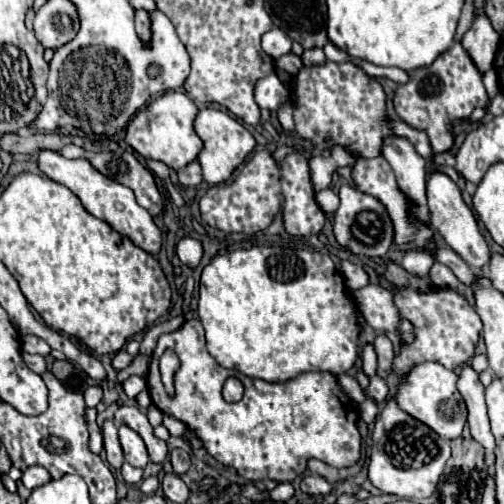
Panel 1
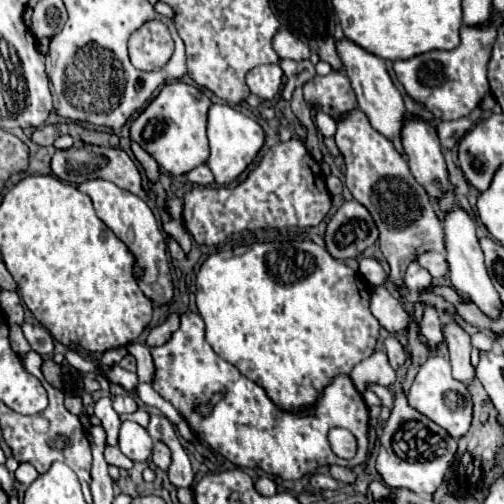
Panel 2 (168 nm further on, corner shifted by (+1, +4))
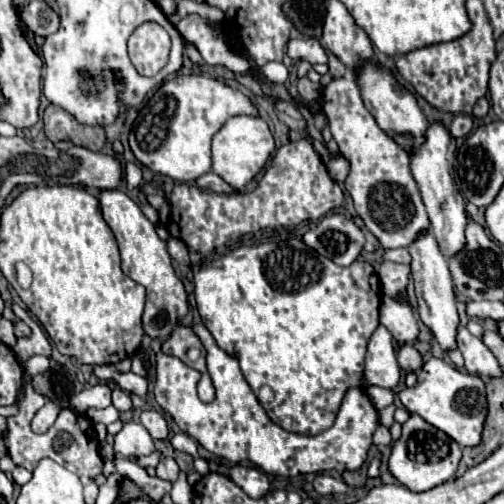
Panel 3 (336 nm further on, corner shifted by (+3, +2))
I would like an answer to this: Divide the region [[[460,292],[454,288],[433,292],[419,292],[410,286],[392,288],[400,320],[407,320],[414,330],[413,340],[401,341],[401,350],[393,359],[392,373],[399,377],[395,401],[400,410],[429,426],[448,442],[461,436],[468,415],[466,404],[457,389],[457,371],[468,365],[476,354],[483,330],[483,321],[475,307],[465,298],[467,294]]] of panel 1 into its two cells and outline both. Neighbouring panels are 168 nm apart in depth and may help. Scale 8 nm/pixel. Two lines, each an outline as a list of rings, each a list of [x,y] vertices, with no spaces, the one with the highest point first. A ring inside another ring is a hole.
[[[396,286],[392,288],[393,300],[400,320],[407,320],[413,327],[414,337],[410,342],[401,341],[399,353],[394,356],[392,363],[392,373],[401,377],[408,371],[422,362],[438,362],[448,368],[448,370],[459,371],[470,363],[471,358],[476,354],[475,349],[481,344],[481,333],[483,321],[477,314],[475,307],[468,302],[465,292],[459,294],[461,290],[454,288],[443,288],[433,292],[419,292],[410,286]]]
[[[428,361],[417,364],[406,375],[399,377],[395,390],[395,401],[403,412],[423,422],[448,442],[459,438],[466,425],[468,410],[461,397],[457,382],[458,372],[448,370],[438,362]]]

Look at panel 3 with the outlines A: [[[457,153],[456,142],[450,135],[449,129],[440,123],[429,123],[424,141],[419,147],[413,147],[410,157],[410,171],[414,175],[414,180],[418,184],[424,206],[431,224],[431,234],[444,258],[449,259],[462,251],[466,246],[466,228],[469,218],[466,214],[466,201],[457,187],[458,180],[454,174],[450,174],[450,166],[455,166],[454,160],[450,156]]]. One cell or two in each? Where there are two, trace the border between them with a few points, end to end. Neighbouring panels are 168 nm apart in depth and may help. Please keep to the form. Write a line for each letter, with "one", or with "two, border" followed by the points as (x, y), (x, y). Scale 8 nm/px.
A: one

